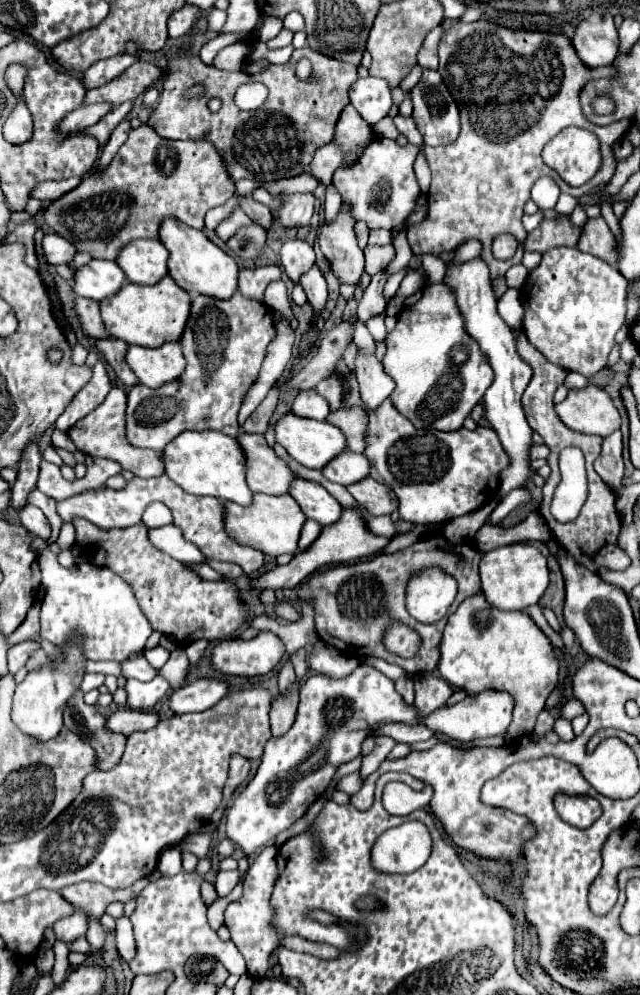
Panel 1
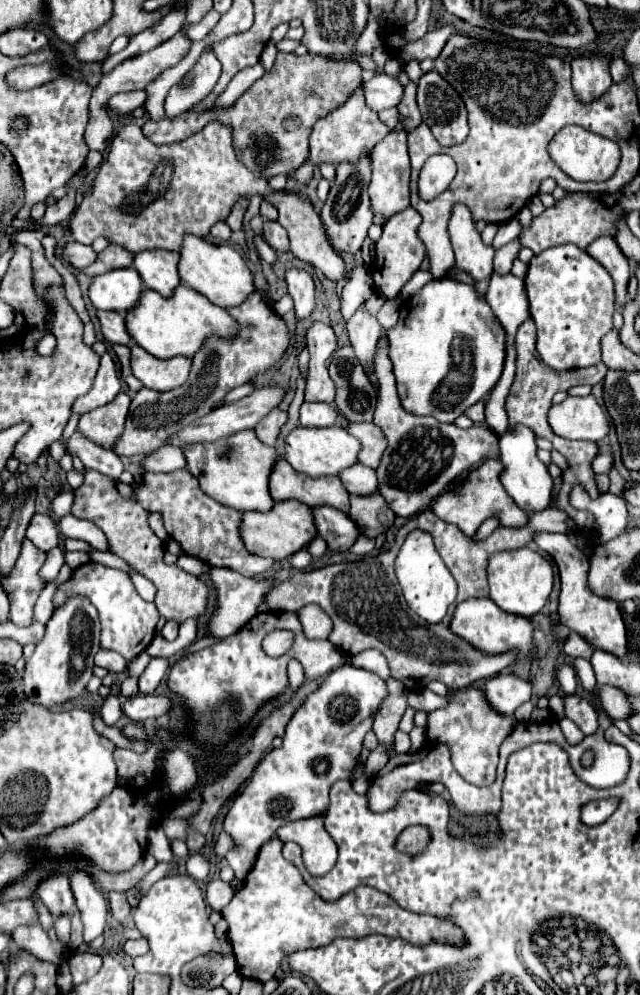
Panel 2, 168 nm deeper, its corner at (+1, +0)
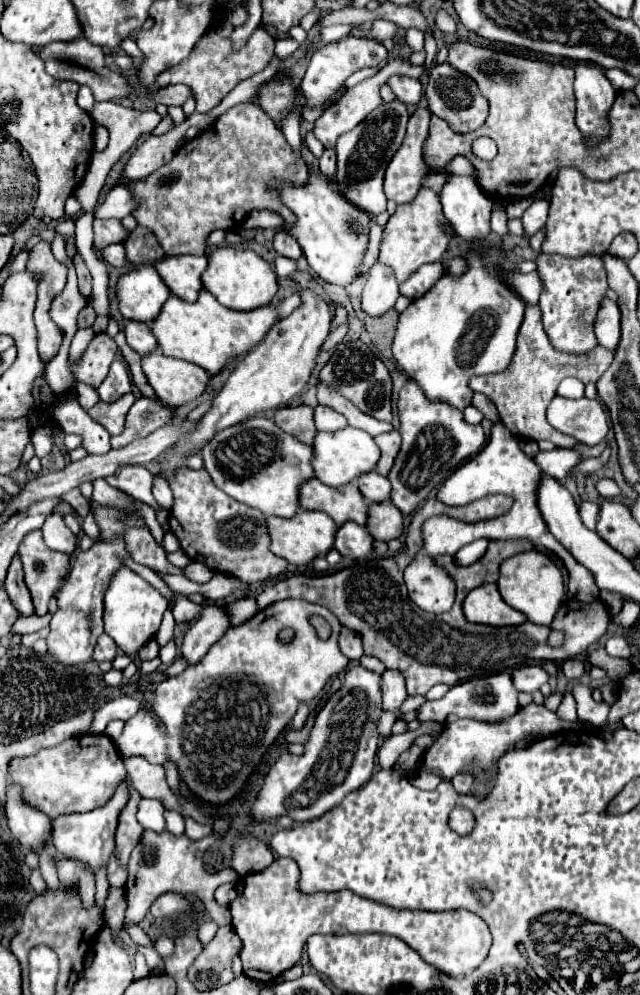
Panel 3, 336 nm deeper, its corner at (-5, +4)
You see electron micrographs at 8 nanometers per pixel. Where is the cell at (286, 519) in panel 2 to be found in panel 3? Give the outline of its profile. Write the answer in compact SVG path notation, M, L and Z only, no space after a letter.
M300 511L292 519L282 519L282 517L268 517L268 529L270 529L270 539L272 539L272 553L286 559L292 565L308 565L312 563L318 555L326 555L334 547L334 537L338 531L338 525L320 511Z

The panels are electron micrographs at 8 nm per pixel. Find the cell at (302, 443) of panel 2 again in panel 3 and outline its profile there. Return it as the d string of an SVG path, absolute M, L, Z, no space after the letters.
M346 427L344 431L336 431L336 433L318 433L312 447L316 451L316 459L314 459L316 477L334 489L352 483L354 479L358 479L368 471L374 471L380 459L380 447L374 443L374 439L366 431L354 427Z

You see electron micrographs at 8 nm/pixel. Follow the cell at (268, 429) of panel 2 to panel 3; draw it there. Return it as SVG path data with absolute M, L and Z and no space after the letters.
M306 405L282 407L276 411L274 421L280 429L298 437L302 443L308 443L308 445L314 443L314 435L318 433L318 429L314 425L314 409L312 407L306 407Z

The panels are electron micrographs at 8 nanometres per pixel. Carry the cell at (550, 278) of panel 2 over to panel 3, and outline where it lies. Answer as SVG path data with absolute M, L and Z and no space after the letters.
M540 253L536 259L538 273L542 275L542 295L540 295L540 309L544 329L558 351L566 353L586 353L596 347L594 335L594 321L600 301L606 297L608 281L606 269L600 257L584 255L578 259L570 259L564 255L546 255Z

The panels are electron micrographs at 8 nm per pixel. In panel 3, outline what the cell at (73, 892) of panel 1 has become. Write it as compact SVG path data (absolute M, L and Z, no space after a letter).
M130 785L130 801L128 805L124 807L124 811L120 813L118 817L118 829L116 829L116 847L118 847L118 857L122 861L122 865L128 863L128 857L130 857L130 851L132 847L136 847L134 843L140 841L140 835L142 835L142 827L140 823L136 821L136 803L140 799L140 793Z

